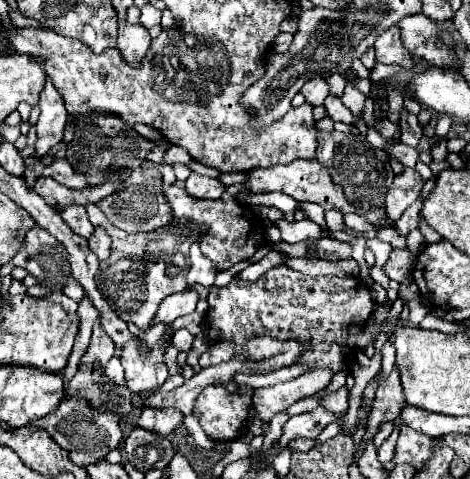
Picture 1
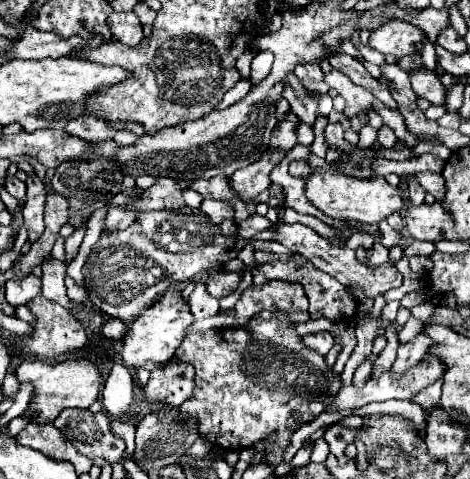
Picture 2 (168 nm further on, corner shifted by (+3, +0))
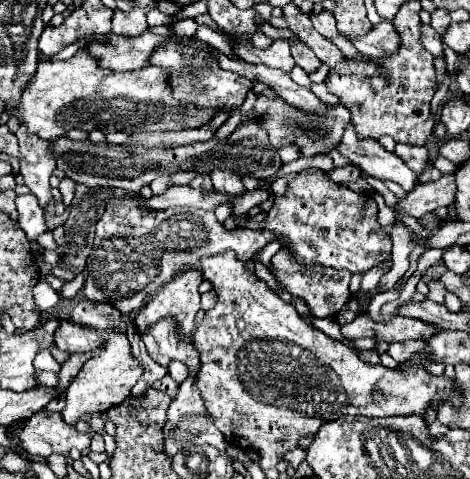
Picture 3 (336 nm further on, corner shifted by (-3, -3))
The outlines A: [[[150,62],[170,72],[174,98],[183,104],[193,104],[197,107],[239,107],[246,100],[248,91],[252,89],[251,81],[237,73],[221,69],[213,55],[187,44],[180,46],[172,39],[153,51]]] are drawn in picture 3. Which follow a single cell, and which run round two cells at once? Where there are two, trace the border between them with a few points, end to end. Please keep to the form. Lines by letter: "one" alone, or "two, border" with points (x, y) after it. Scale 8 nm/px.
A: one

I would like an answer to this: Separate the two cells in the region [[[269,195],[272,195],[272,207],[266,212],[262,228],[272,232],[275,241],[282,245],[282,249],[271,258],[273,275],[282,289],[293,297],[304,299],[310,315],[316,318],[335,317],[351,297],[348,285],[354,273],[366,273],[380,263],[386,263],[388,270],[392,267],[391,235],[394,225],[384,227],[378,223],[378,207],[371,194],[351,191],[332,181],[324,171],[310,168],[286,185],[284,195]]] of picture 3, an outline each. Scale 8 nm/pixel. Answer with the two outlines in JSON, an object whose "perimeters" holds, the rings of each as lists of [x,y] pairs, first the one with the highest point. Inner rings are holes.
{"perimeters":[[[[306,169],[302,171],[299,175],[296,175],[295,179],[292,179],[287,185],[286,185],[286,191],[284,192],[284,195],[274,195],[273,193],[269,193],[269,195],[272,195],[272,207],[270,207],[270,211],[268,213],[266,212],[266,217],[264,219],[264,222],[262,222],[262,228],[265,231],[272,232],[273,238],[275,241],[279,241],[280,245],[282,245],[283,250],[287,250],[290,255],[292,255],[292,258],[296,260],[296,262],[300,263],[300,265],[304,265],[307,268],[315,267],[315,265],[322,266],[322,267],[328,267],[336,270],[348,270],[351,275],[357,274],[357,273],[366,273],[366,271],[369,271],[369,269],[372,269],[373,267],[378,267],[380,263],[386,263],[386,269],[390,270],[392,267],[392,232],[394,225],[388,225],[388,227],[384,227],[378,223],[378,207],[376,201],[372,198],[371,194],[362,194],[357,193],[356,191],[351,191],[350,189],[347,189],[344,185],[335,183],[332,181],[328,175],[324,171],[320,171],[320,169]]],[[[280,249],[271,258],[271,261],[273,275],[281,284],[281,288],[291,293],[293,297],[304,299],[304,302],[309,307],[310,315],[316,316],[316,318],[335,317],[351,297],[348,285],[352,275],[348,270],[336,270],[318,265],[307,268],[296,262],[292,255],[283,249]]]]}

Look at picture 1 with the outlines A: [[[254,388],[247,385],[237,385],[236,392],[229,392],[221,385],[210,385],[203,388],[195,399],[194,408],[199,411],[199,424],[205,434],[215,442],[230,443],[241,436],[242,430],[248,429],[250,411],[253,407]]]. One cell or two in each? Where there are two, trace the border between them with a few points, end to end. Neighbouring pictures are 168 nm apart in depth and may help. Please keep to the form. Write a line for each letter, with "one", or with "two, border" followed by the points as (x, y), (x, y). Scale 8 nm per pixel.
A: one

